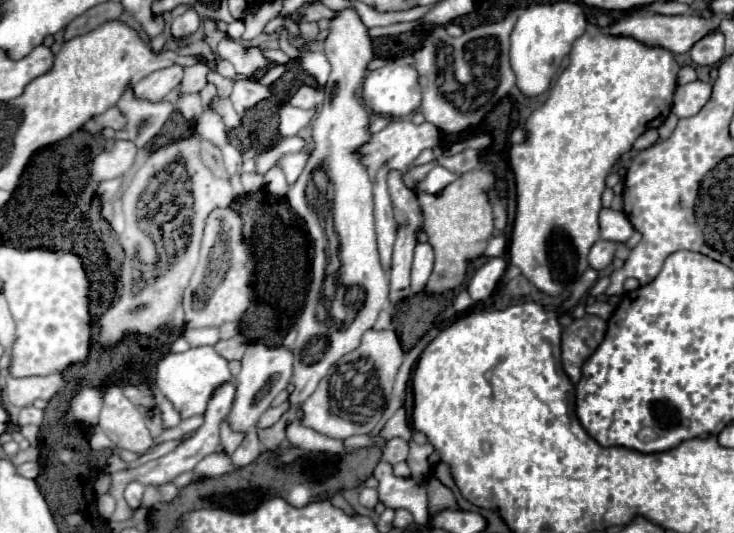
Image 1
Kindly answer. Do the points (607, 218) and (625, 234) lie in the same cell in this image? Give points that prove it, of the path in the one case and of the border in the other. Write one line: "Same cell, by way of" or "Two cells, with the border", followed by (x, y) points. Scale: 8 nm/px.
Same cell, by way of (624, 223)

